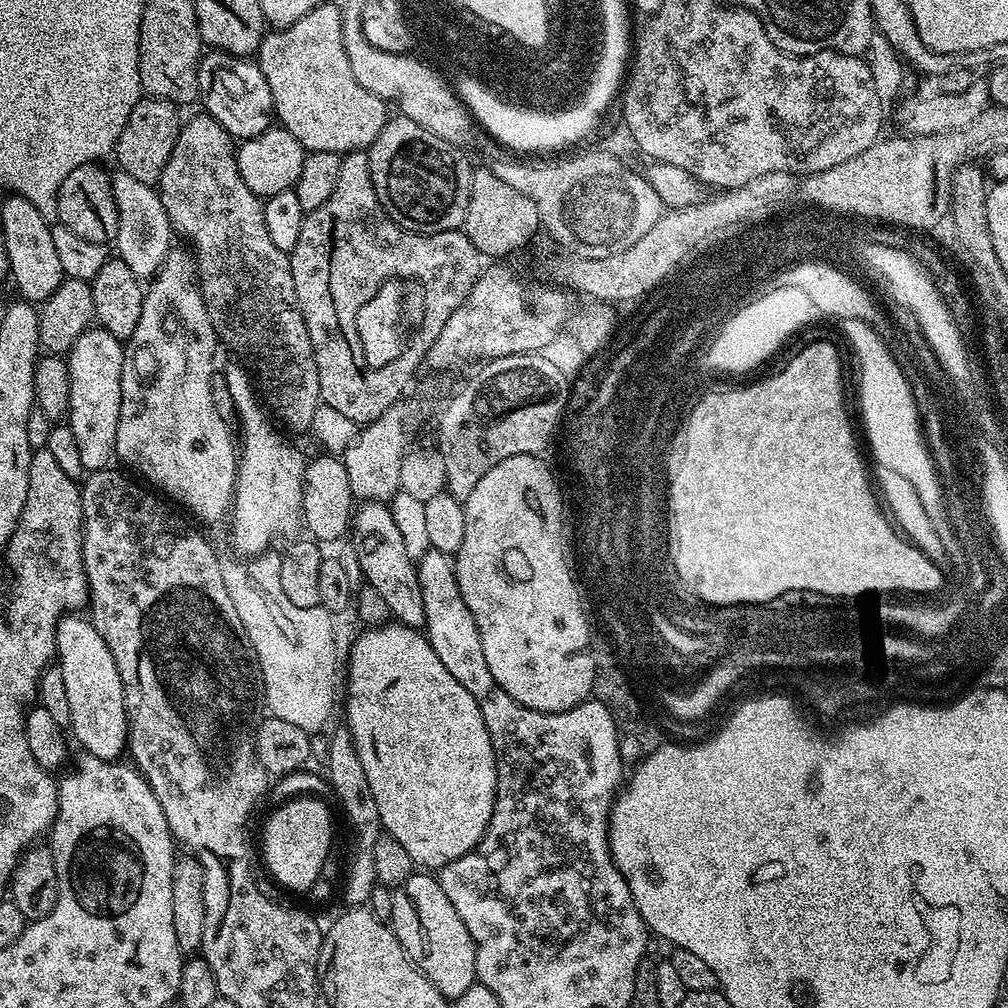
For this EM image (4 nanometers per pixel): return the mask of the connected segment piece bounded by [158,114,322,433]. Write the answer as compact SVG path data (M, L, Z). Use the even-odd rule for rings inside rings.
M199 115L181 127L178 142L170 154L170 162L166 162L162 170L158 185L162 206L169 215L173 229L179 235L181 232L192 243L190 251L196 262L200 292L208 307L212 327L223 347L225 344L234 355L241 356L236 358L245 365L252 364L251 371L267 411L290 431L307 433L311 429L314 414L322 407L322 401L310 334L296 301L291 255L278 250L278 246L270 242L270 230L266 230L266 214L261 197L256 196L250 186L246 186L238 170L234 137L214 117Z

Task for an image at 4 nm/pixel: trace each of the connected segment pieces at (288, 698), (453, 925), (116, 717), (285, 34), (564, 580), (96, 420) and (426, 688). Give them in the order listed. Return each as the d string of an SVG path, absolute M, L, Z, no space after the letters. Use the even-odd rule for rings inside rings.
M260 554L257 560L248 560L245 564L228 564L223 565L224 581L226 582L226 591L230 594L230 602L234 602L234 610L238 610L238 618L242 618L242 626L246 630L246 634L250 638L250 642L256 651L256 657L260 663L260 674L262 677L262 692L264 688L264 696L268 699L271 715L282 718L282 722L290 722L293 726L298 726L304 732L315 734L320 727L328 720L328 715L332 712L332 699L336 696L336 632L332 629L333 613L327 612L323 606L319 608L303 608L302 606L294 606L294 602L290 602L290 598L286 598L285 592L282 591L282 582L278 578L278 566L280 565L279 555L264 556L268 554Z
M413 874L402 883L395 885L392 893L394 910L390 927L395 932L402 950L408 955L409 960L419 968L420 972L428 981L444 995L444 999L455 1002L459 996L466 994L472 984L477 983L476 979L476 943L470 938L470 930L466 930L466 922L458 918L458 910L450 906L450 898L442 894L442 888L437 877L432 874L419 876Z
M80 614L64 615L55 632L56 660L70 697L70 732L76 735L87 755L119 761L128 746L128 711L124 705L121 674L105 639L87 617L82 617Z
M321 2L314 10L298 18L298 22L283 30L269 31L260 44L258 63L266 82L270 82L275 119L279 127L294 134L294 138L298 138L298 142L308 152L330 150L347 154L367 150L386 123L385 101L356 81L346 44L344 48L344 34L346 28L336 22L336 11L332 2Z
M539 455L515 456L498 462L482 478L478 478L478 486L470 490L467 500L463 501L464 517L466 518L466 534L462 538L462 546L454 553L454 567L456 581L460 587L462 598L478 626L478 634L482 642L482 654L486 658L486 666L490 666L490 674L494 674L494 682L514 698L522 706L538 712L565 712L578 706L583 700L593 695L596 686L596 673L598 665L594 657L588 653L588 616L584 613L584 604L580 601L580 592L576 589L576 582L568 566L564 554L562 540L562 504L560 488L552 477L552 472L540 461Z
M93 326L80 335L66 356L70 370L70 406L66 420L78 444L82 466L88 472L109 467L116 451L116 436L122 431L118 414L122 402L124 349L125 345L114 334Z
M381 622L363 629L365 632L352 644L348 652L348 702L346 704L346 727L352 736L358 759L362 762L364 777L368 783L370 794L376 803L376 812L380 816L380 827L387 835L398 838L410 854L413 865L425 864L425 869L439 870L451 860L462 858L470 849L475 848L482 838L486 826L492 817L496 801L496 755L490 742L490 734L486 730L486 722L482 722L482 710L478 710L478 702L463 686L458 686L458 678L442 666L442 658L434 654L427 635L419 628L411 628L399 622Z

